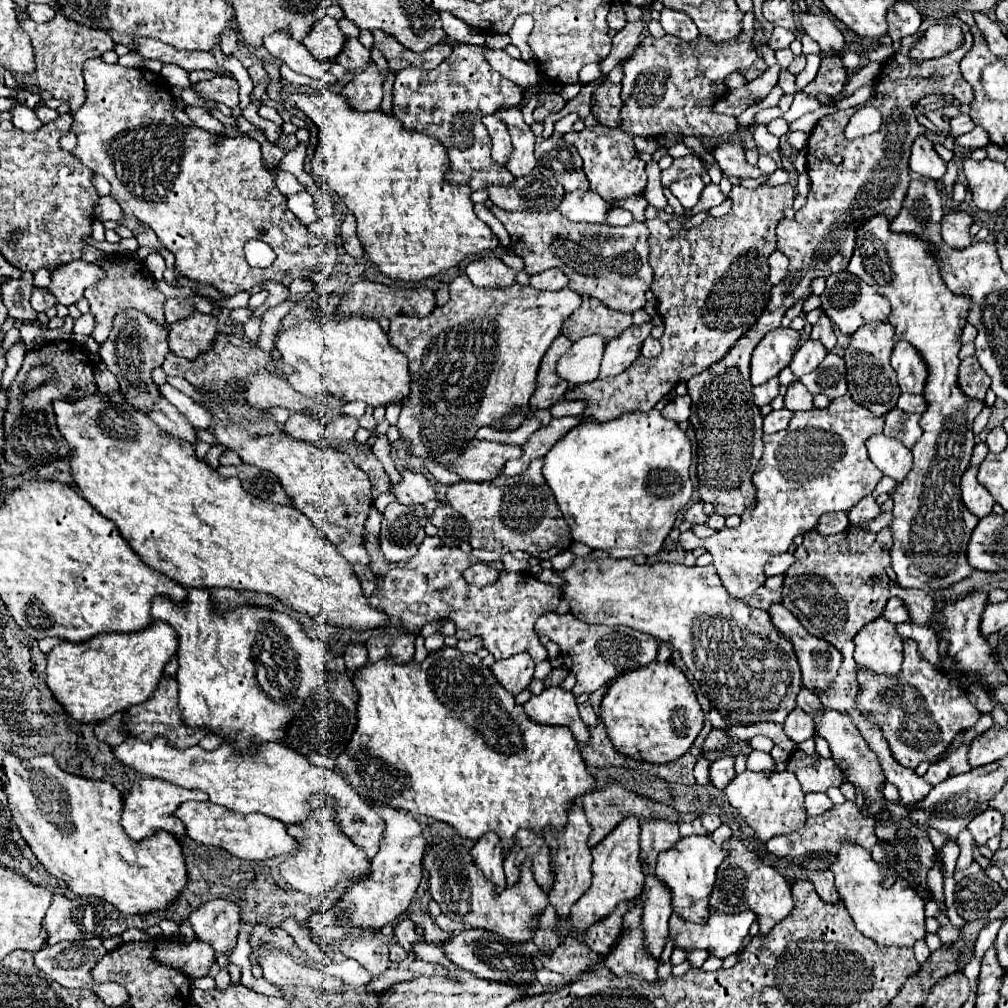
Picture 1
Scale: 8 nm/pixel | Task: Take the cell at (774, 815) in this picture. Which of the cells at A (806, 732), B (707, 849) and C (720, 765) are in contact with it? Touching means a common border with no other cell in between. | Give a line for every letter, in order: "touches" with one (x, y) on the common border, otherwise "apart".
A: apart
B: apart
C: touches (729, 782)

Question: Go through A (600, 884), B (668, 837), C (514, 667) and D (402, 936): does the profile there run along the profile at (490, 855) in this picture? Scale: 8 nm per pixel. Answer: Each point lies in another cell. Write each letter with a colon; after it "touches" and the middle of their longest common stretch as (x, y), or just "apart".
A: apart
B: apart
C: apart
D: apart

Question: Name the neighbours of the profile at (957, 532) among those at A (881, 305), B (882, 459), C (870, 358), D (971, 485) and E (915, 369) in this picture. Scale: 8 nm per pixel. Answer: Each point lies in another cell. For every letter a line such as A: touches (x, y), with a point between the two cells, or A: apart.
A: touches (874, 290)
B: touches (909, 468)
C: touches (893, 331)
D: touches (961, 497)
E: touches (922, 360)

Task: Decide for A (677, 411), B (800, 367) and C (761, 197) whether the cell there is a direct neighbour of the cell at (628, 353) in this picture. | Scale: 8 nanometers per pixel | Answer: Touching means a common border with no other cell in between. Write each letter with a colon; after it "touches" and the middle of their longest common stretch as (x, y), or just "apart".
A: apart
B: apart
C: touches (621, 372)

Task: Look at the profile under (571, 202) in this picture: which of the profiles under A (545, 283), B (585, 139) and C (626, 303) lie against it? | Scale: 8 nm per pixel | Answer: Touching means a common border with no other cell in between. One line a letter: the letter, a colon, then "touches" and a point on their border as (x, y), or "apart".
A: apart
B: touches (601, 197)
C: touches (578, 221)

